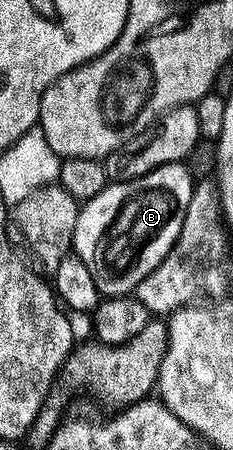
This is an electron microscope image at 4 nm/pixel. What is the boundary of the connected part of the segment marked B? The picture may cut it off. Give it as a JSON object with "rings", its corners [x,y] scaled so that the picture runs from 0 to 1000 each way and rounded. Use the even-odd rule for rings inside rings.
{"rings":[[[794,362],[708,364],[579,400],[459,407],[429,431],[339,460],[309,560],[348,573],[378,600],[395,600],[395,618],[442,660],[536,660],[571,651],[579,636],[704,582],[773,520],[773,502],[790,502],[790,476],[807,476],[837,407],[837,393]]]}

